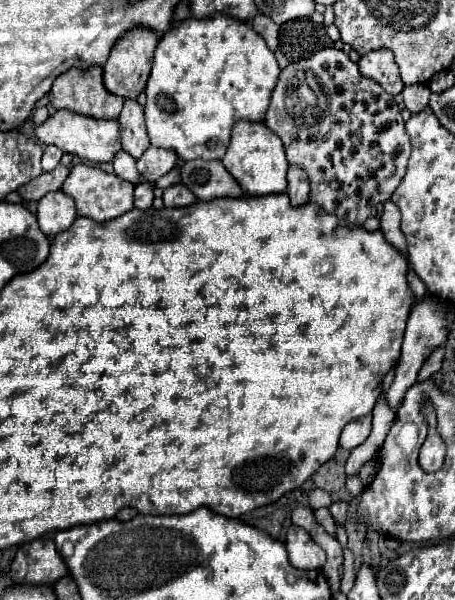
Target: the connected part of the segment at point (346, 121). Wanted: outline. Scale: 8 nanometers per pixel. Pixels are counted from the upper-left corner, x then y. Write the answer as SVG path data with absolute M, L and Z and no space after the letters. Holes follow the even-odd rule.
M335 47L321 49L313 57L291 63L281 71L265 115L265 125L281 137L289 163L299 165L309 173L309 199L353 227L363 225L379 203L391 199L405 175L411 155L411 141L405 133L397 101L387 91L381 91L373 79L365 79L359 73L357 63ZM297 71L313 71L327 95L325 111L333 113L331 121L337 119L337 127L331 127L333 123L327 119L319 119L313 125L295 125L291 121L285 107L285 95Z

